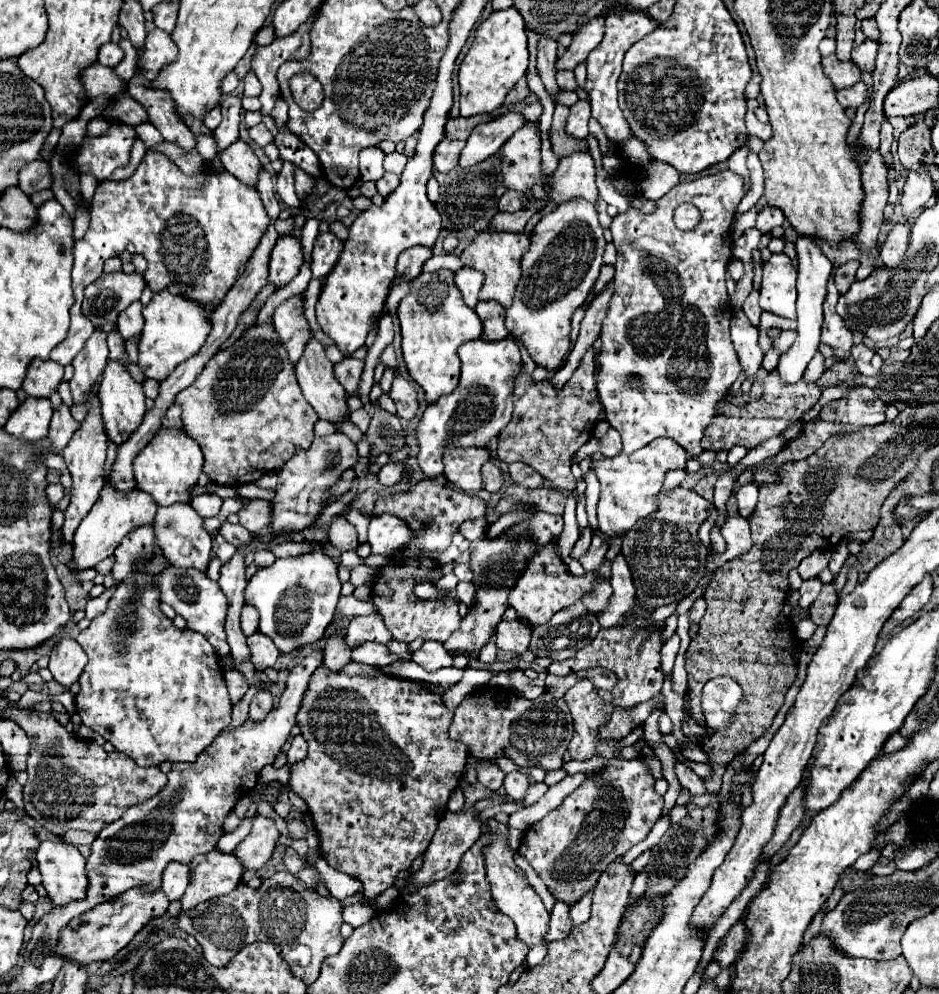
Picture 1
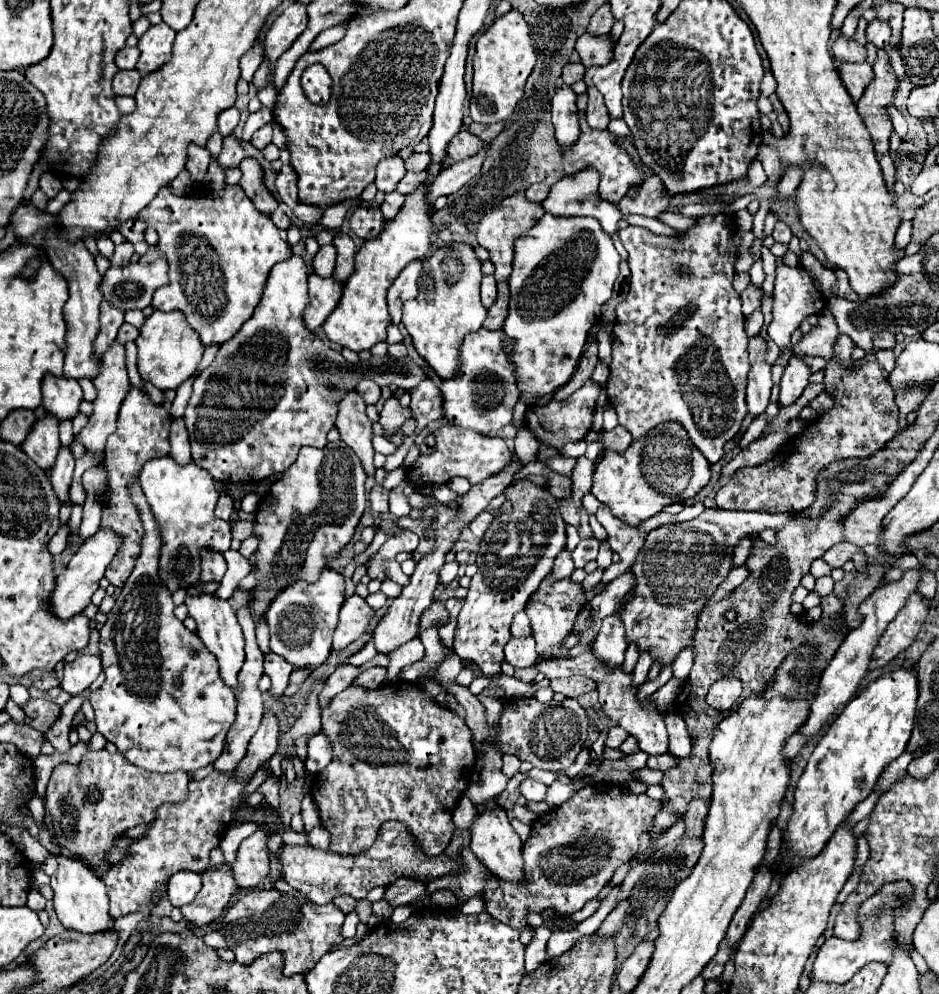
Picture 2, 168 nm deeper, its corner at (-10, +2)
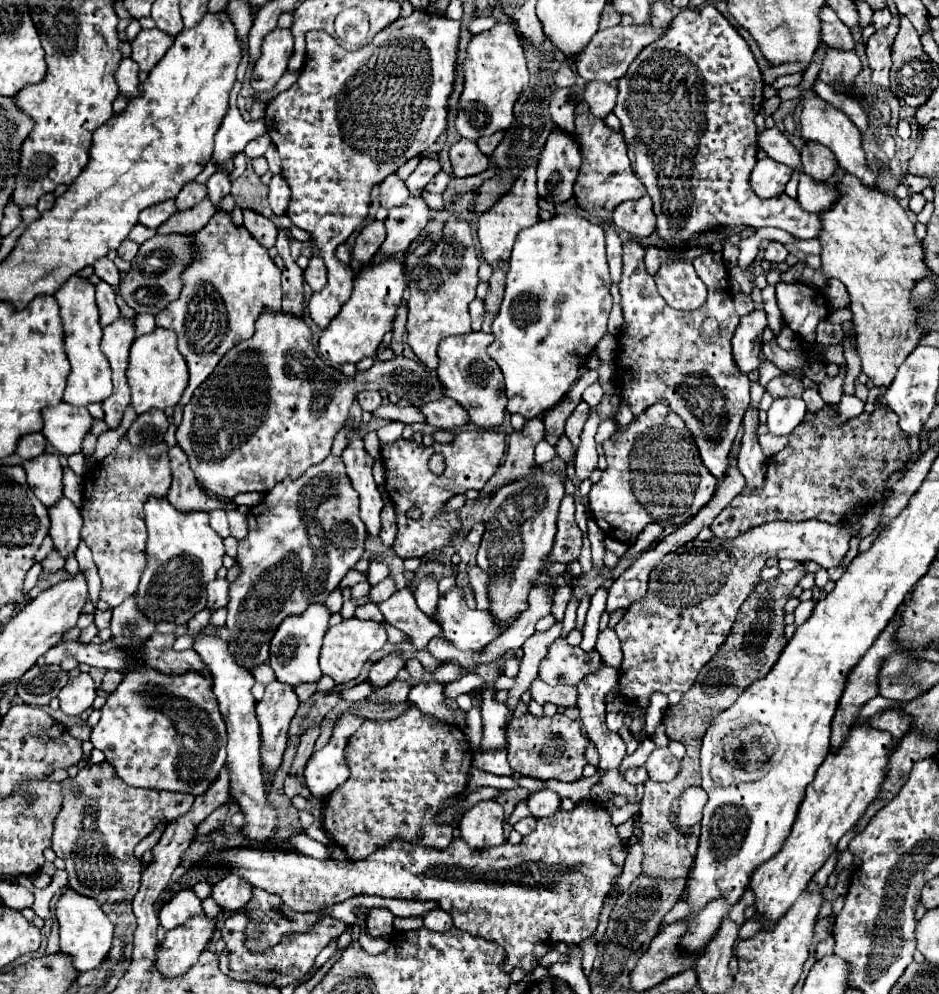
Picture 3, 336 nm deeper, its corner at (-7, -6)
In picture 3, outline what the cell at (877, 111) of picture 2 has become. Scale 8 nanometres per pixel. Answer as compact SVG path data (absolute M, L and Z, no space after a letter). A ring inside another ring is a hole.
M894 18L884 30L874 32L870 40L866 42L866 56L872 70L872 84L876 88L888 90L890 88L890 48L894 42L894 36L898 32L898 18Z

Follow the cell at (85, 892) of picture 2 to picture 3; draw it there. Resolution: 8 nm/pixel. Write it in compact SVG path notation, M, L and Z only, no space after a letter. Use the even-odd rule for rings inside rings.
M70 886L62 890L62 896L56 902L56 918L60 924L60 950L70 954L74 958L74 968L78 972L94 970L102 958L112 948L112 922L102 912L100 904L88 896L80 896L78 892L72 892Z

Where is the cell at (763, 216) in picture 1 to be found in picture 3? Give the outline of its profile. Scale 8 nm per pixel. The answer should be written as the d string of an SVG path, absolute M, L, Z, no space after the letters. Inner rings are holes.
M770 242L766 252L764 252L764 258L768 262L784 262L786 256L788 256L788 250L780 242Z

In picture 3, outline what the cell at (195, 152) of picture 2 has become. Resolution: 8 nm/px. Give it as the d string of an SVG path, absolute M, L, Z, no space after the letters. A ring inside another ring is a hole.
M188 182L184 184L184 188L180 190L180 194L176 196L176 206L178 210L186 210L192 208L194 204L198 204L202 198L206 198L206 184L198 184L198 182Z

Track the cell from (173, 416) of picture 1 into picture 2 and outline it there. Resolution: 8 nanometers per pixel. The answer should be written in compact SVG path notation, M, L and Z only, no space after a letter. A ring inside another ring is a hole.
M183 418L173 420L169 440L171 440L171 458L177 464L189 464L191 462L191 446L189 446L189 436L187 436Z

